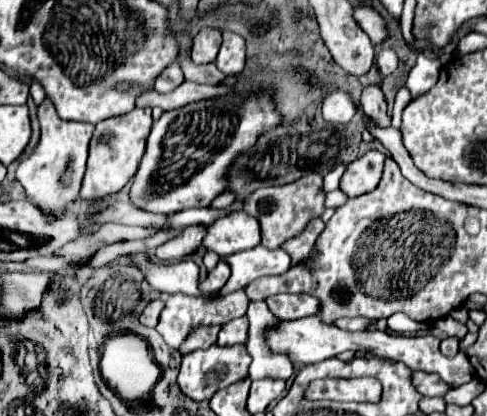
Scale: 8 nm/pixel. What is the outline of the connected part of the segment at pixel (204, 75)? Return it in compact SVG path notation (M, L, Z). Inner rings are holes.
M181 32L179 36L181 42L181 54L179 54L179 64L185 70L185 78L200 84L217 85L224 80L225 75L216 67L215 62L205 65L196 65L191 62L191 34Z

